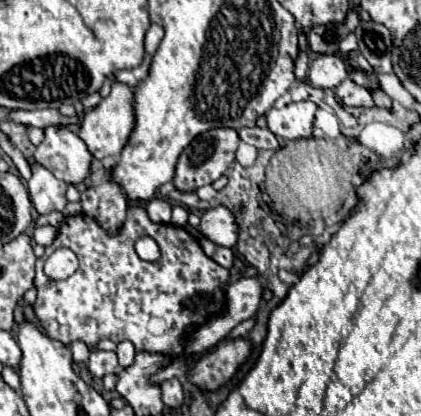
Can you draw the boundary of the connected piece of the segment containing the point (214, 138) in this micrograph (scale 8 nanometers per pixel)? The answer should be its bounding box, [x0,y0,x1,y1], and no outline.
[175,128,239,190]

